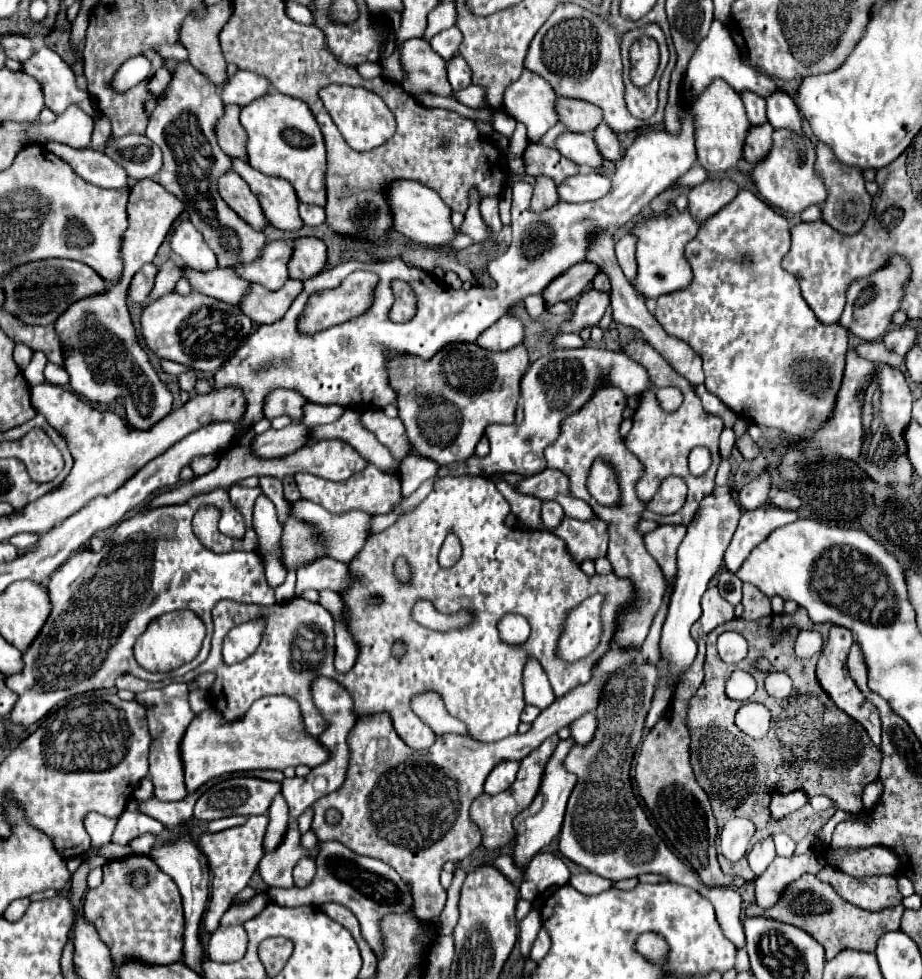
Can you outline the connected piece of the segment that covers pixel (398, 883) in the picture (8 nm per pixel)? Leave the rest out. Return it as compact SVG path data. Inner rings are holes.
M327 841L319 845L317 855L317 877L311 881L311 885L296 889L271 888L267 889L267 895L287 907L297 905L323 905L327 901L337 901L349 907L355 917L361 923L361 935L369 943L369 947L375 951L377 959L383 957L383 937L381 937L381 917L389 913L409 913L413 911L413 897L407 887L407 883L401 881L401 877L395 873L393 867L387 863L373 859L373 857L361 857L353 853L351 849L343 847L341 843Z

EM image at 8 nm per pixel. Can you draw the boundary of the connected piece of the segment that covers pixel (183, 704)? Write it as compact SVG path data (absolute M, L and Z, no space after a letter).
M169 683L163 689L151 689L145 693L137 693L137 701L145 703L149 709L149 727L153 735L151 745L151 767L149 767L149 779L153 783L154 796L161 801L181 801L187 795L185 787L185 773L183 773L183 761L181 761L181 739L195 717L187 703L187 683Z

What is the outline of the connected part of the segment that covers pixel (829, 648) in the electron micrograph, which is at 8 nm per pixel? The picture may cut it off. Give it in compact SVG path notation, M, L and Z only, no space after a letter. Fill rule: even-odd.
M835 625L835 627L831 629L829 639L827 639L827 645L825 645L823 653L821 653L821 659L819 659L819 665L817 665L817 679L819 679L821 687L827 691L827 695L835 701L835 705L837 705L841 711L845 711L849 717L853 717L855 721L859 721L859 723L867 729L871 741L873 741L875 745L879 745L879 743L881 743L881 721L879 721L879 713L877 713L877 709L875 709L875 705L871 705L871 703L863 697L863 693L859 691L859 687L855 685L855 681L851 679L851 675L849 675L849 671L847 671L847 653L849 653L849 647L851 647L851 645L853 645L853 635L851 635L851 631Z

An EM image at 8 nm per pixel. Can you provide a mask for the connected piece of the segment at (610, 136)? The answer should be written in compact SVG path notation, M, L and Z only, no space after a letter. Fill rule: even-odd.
M601 123L597 127L597 131L593 133L593 139L595 139L595 143L597 143L597 147L599 147L599 151L601 151L601 155L605 159L609 159L609 161L621 161L625 157L625 149L623 149L617 133L613 133L609 125Z

